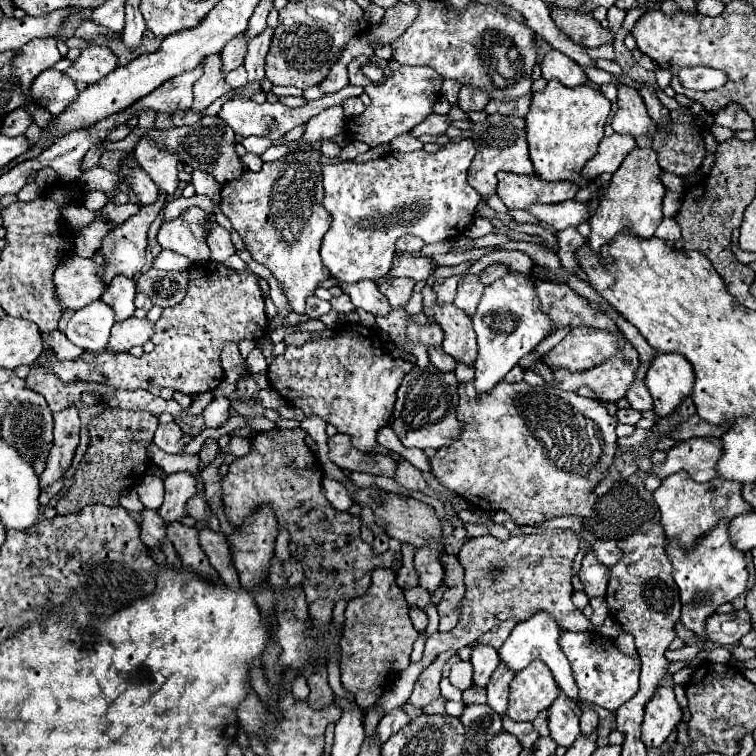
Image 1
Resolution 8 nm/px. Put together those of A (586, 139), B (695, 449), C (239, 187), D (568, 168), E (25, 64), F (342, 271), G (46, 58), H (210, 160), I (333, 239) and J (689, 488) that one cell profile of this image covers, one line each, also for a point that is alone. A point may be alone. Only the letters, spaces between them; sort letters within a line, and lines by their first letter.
A D
B
C
E G
F I
H
J

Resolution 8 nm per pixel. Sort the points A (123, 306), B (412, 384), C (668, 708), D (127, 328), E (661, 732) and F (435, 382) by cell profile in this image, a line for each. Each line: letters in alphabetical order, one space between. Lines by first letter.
A
B F
C E
D

